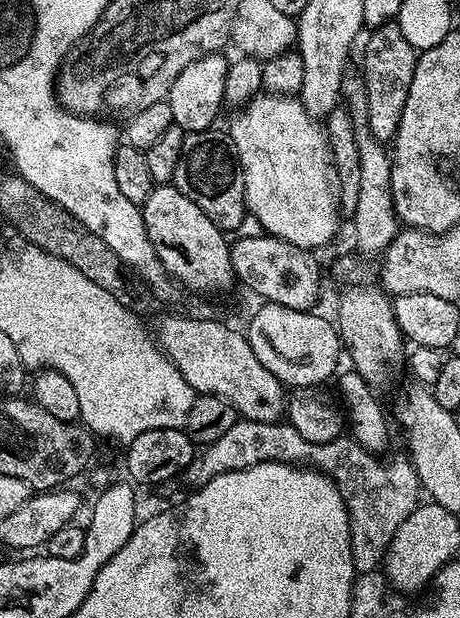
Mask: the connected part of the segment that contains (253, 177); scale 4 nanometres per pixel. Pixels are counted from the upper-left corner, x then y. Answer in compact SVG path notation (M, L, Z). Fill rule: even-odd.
M258 96L234 114L237 115L227 126L227 134L235 147L237 161L241 163L248 217L254 218L264 233L287 244L295 244L310 252L316 251L316 246L327 245L337 234L337 206L329 187L331 155L322 123L312 118L301 101L293 96Z

